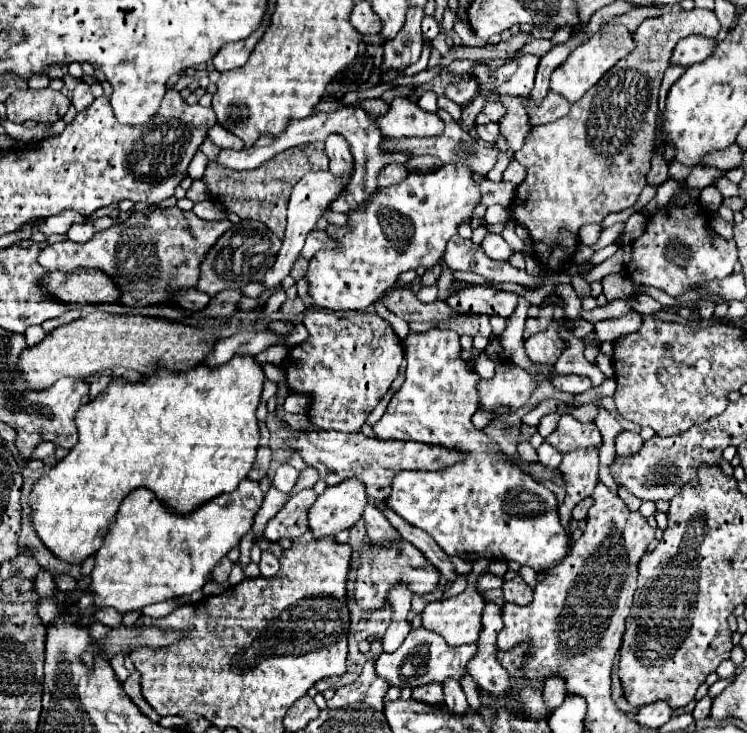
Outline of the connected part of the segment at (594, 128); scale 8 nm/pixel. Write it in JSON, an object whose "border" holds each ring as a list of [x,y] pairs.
{"border":[[[693,8],[689,12],[681,10],[677,14],[663,14],[657,18],[647,18],[633,32],[633,40],[639,40],[639,46],[621,62],[617,62],[603,78],[575,104],[571,112],[557,122],[545,126],[533,126],[525,138],[525,146],[515,152],[515,160],[527,168],[527,178],[517,188],[517,196],[511,202],[513,218],[527,228],[533,244],[535,256],[549,270],[561,270],[569,264],[573,252],[579,246],[577,232],[583,224],[599,224],[607,214],[621,212],[631,208],[645,182],[645,176],[651,168],[651,156],[655,150],[657,126],[659,126],[659,108],[657,92],[663,80],[663,72],[669,68],[669,58],[675,44],[691,34],[705,38],[715,38],[719,32],[719,20],[715,12]]]}

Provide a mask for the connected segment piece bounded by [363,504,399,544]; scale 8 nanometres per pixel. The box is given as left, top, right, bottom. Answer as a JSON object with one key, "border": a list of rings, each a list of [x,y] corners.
{"border":[[[367,504],[363,510],[363,520],[365,520],[365,528],[367,528],[367,536],[381,544],[385,540],[397,540],[397,530],[393,530],[393,526],[389,526],[387,518],[381,514],[381,510],[373,504]]]}

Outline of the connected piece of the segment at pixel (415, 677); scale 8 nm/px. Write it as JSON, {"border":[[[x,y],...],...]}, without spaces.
{"border":[[[417,628],[417,630],[409,632],[409,636],[405,638],[405,642],[401,644],[401,648],[397,652],[379,656],[379,660],[375,662],[375,672],[389,686],[397,686],[397,688],[405,688],[405,686],[417,688],[417,686],[423,686],[429,682],[445,682],[449,678],[459,682],[467,674],[465,664],[475,654],[475,650],[477,650],[475,644],[451,648],[449,644],[443,642],[443,638],[439,634],[433,634],[431,630],[425,630],[425,628]]]}

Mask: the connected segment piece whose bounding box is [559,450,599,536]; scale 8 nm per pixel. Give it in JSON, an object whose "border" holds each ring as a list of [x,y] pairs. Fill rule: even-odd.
{"border":[[[575,450],[573,454],[565,454],[559,466],[565,478],[565,500],[559,506],[559,520],[563,522],[565,534],[571,536],[571,510],[587,496],[591,496],[593,486],[597,484],[597,450]]]}

